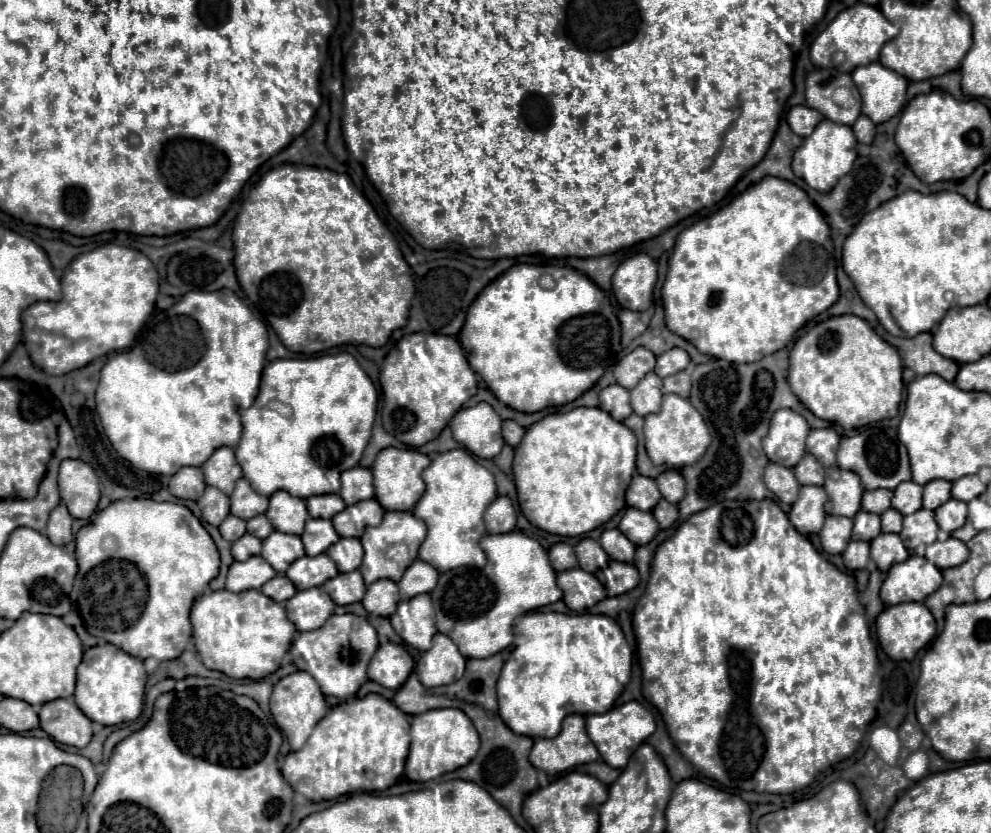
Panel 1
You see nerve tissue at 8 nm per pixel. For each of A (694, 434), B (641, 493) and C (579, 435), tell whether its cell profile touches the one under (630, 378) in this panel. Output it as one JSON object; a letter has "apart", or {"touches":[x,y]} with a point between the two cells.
{"A":"apart","B":"apart","C":"apart"}

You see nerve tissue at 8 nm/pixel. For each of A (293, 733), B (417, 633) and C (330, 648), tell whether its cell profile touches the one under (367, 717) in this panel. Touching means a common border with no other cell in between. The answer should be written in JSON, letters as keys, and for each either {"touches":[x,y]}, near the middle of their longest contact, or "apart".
{"A":{"touches":[311,733]},"B":"apart","C":{"touches":[348,697]}}

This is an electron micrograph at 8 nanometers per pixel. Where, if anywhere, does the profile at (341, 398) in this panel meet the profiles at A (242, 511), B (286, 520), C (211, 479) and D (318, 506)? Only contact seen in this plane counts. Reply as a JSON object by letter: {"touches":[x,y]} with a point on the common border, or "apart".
{"A":{"touches":[253,488]},"B":{"touches":[288,492]},"C":{"touches":[237,461]},"D":{"touches":[321,494]}}

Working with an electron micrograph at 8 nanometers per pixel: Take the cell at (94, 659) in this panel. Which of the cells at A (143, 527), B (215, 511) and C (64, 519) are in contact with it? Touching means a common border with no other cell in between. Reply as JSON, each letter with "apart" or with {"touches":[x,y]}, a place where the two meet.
{"A":{"touches":[123,650]},"B":"apart","C":"apart"}

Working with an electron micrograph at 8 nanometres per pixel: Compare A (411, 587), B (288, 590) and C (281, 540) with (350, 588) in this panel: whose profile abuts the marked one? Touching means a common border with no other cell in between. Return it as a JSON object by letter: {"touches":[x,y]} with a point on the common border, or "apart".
{"A":"apart","B":"apart","C":"apart"}

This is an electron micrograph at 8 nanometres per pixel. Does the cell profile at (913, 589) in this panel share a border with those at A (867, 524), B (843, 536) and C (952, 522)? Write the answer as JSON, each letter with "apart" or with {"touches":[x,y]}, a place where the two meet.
{"A":"apart","B":"apart","C":"apart"}

